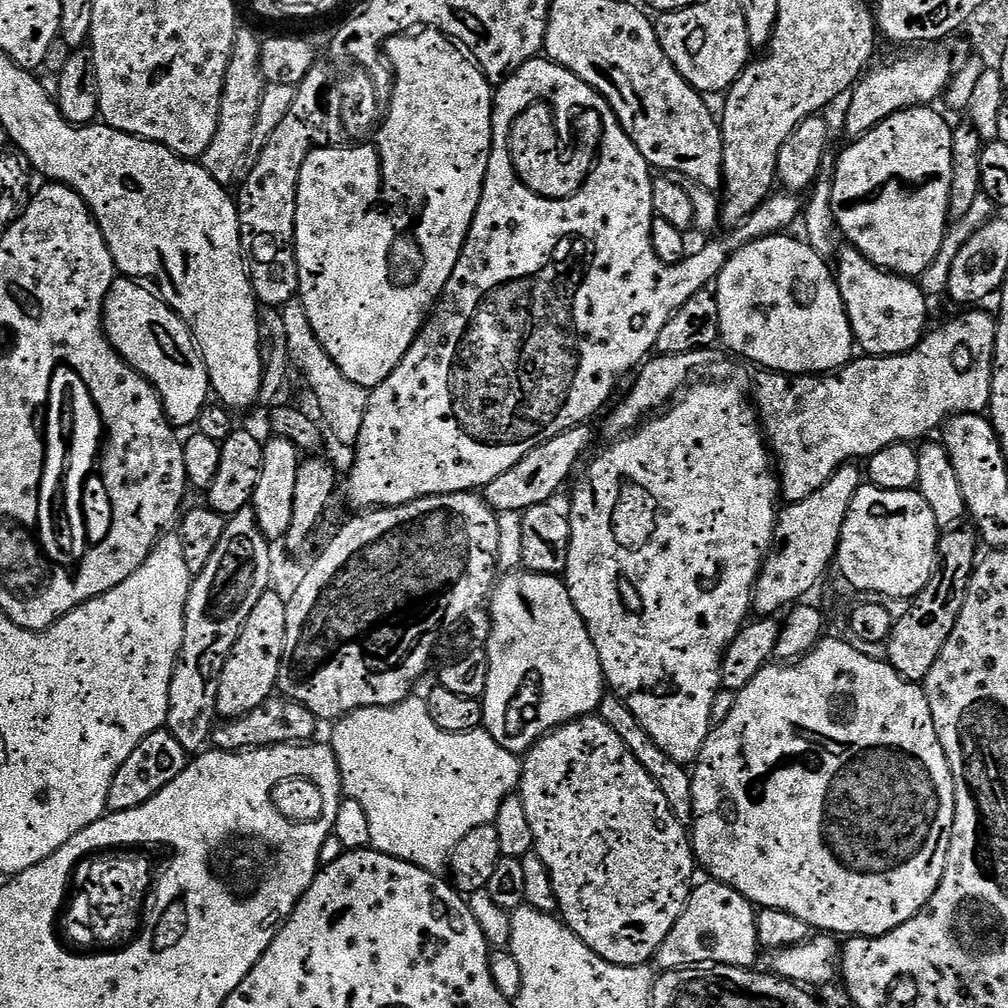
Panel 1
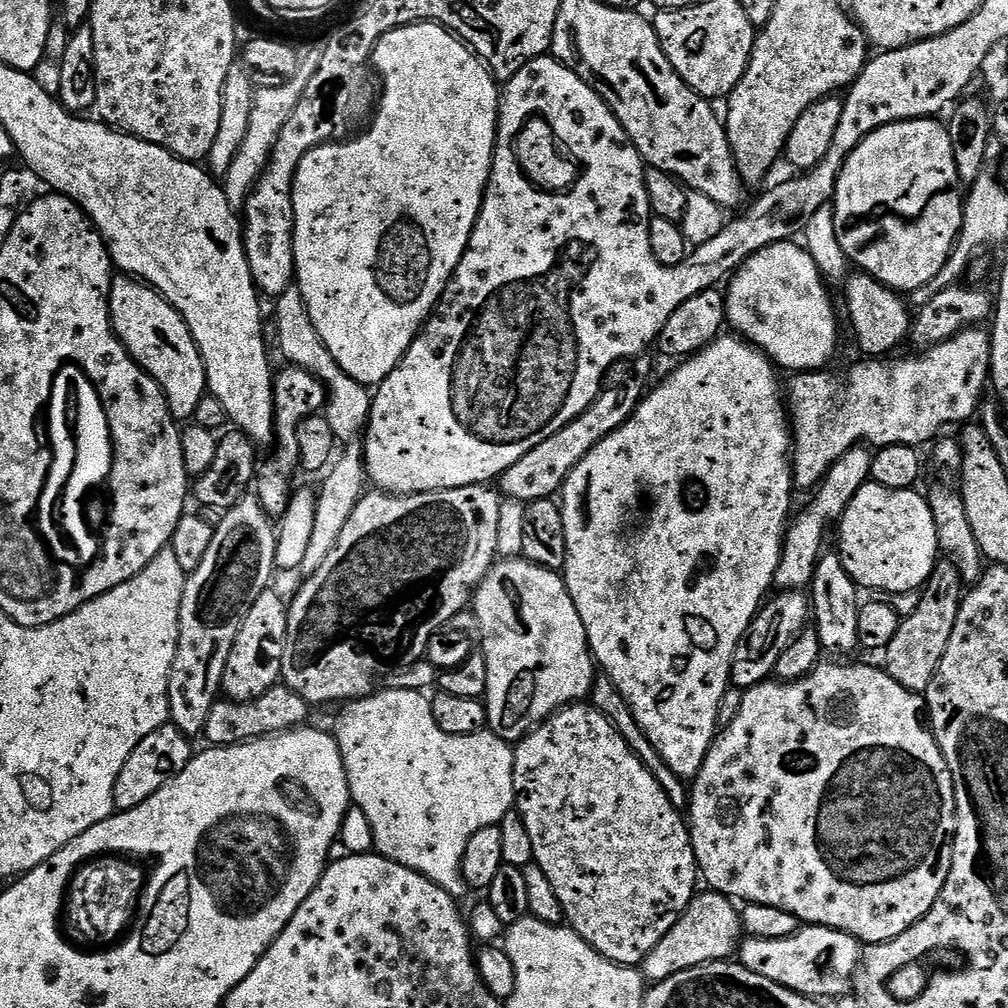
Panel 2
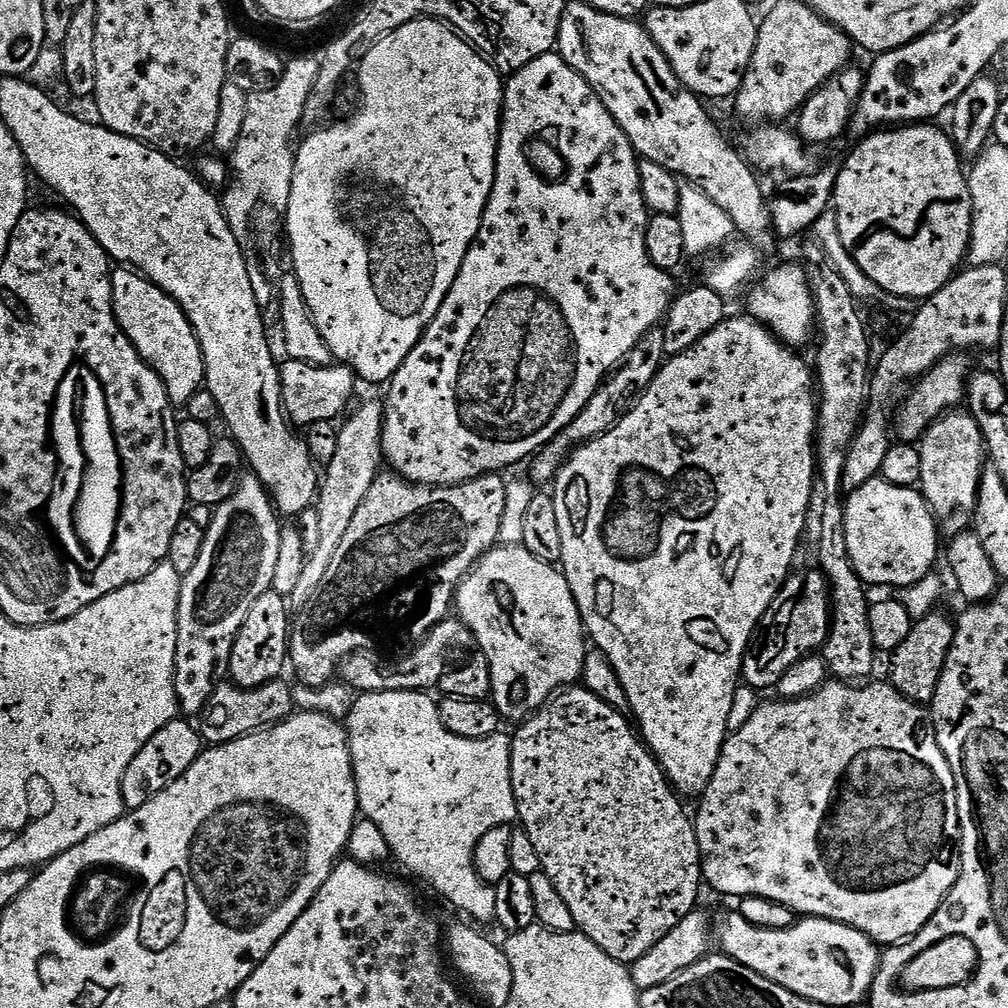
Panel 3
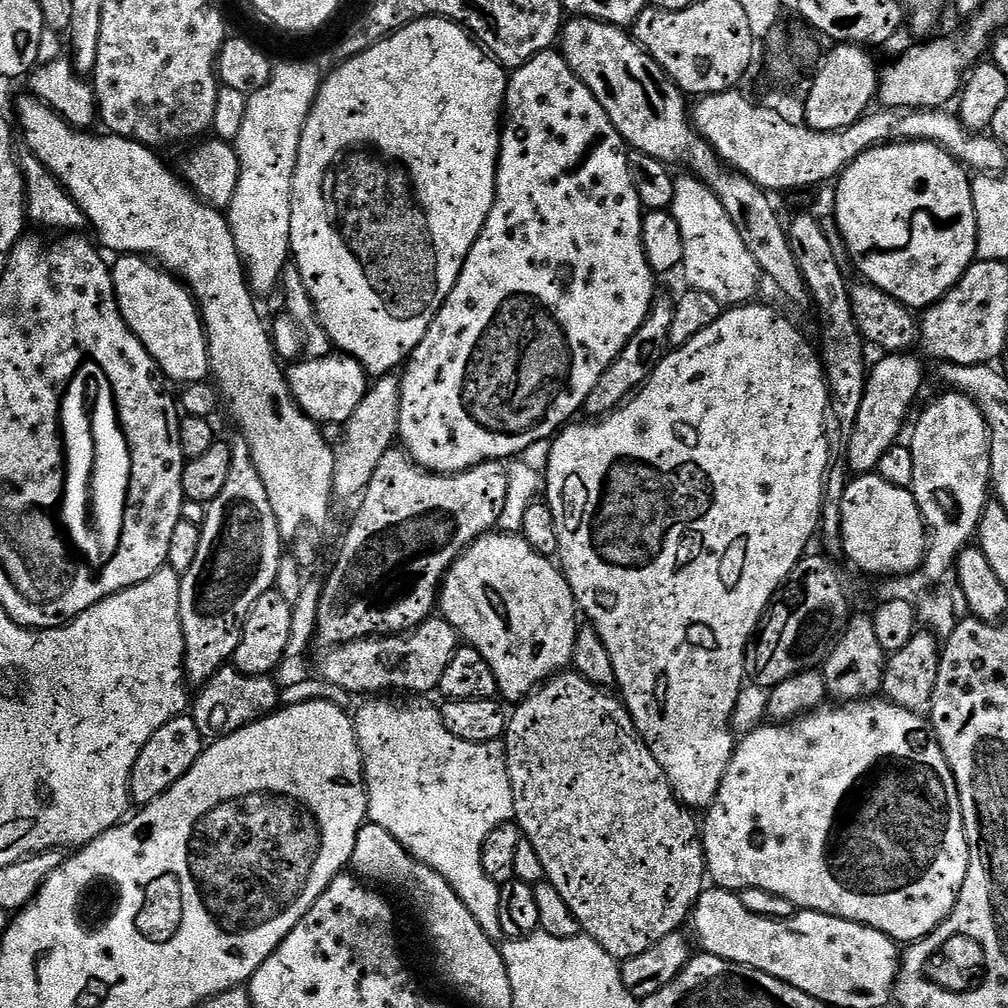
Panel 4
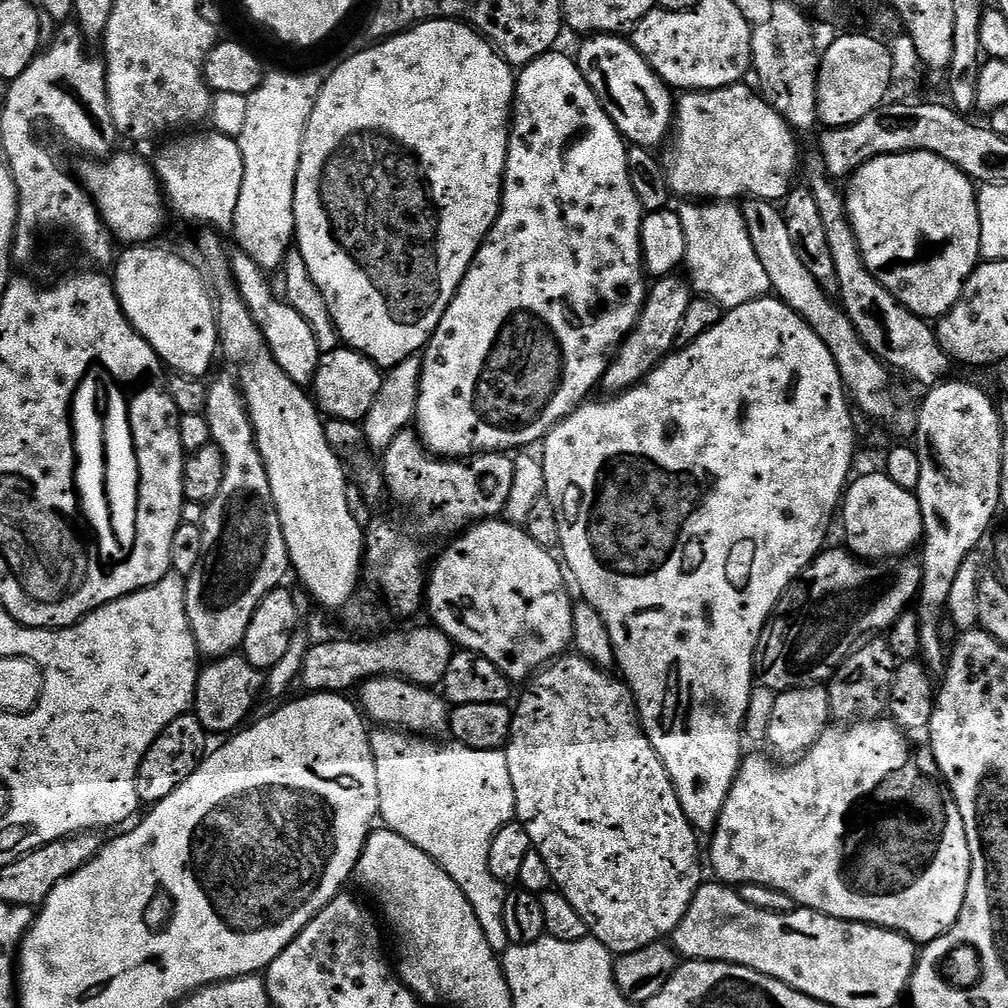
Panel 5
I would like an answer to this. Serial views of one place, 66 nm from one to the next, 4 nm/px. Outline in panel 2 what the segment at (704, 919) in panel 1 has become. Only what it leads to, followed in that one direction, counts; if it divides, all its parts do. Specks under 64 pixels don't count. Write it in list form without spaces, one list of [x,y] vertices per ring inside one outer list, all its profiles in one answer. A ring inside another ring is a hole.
[[[701,891],[693,896],[688,909],[680,915],[679,922],[661,938],[658,946],[654,946],[652,953],[642,961],[645,981],[659,982],[670,978],[675,972],[697,968],[700,964],[712,964],[716,960],[731,961],[737,955],[741,943],[741,909],[720,892]]]

